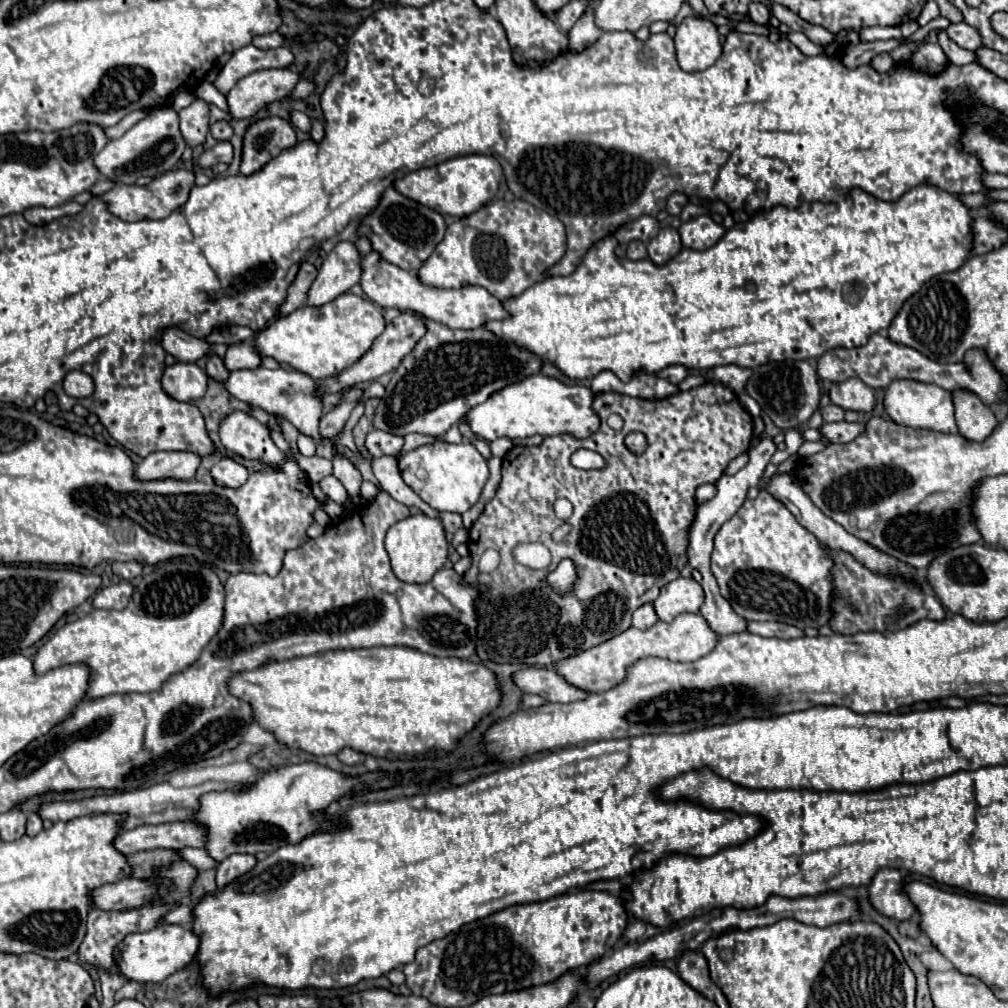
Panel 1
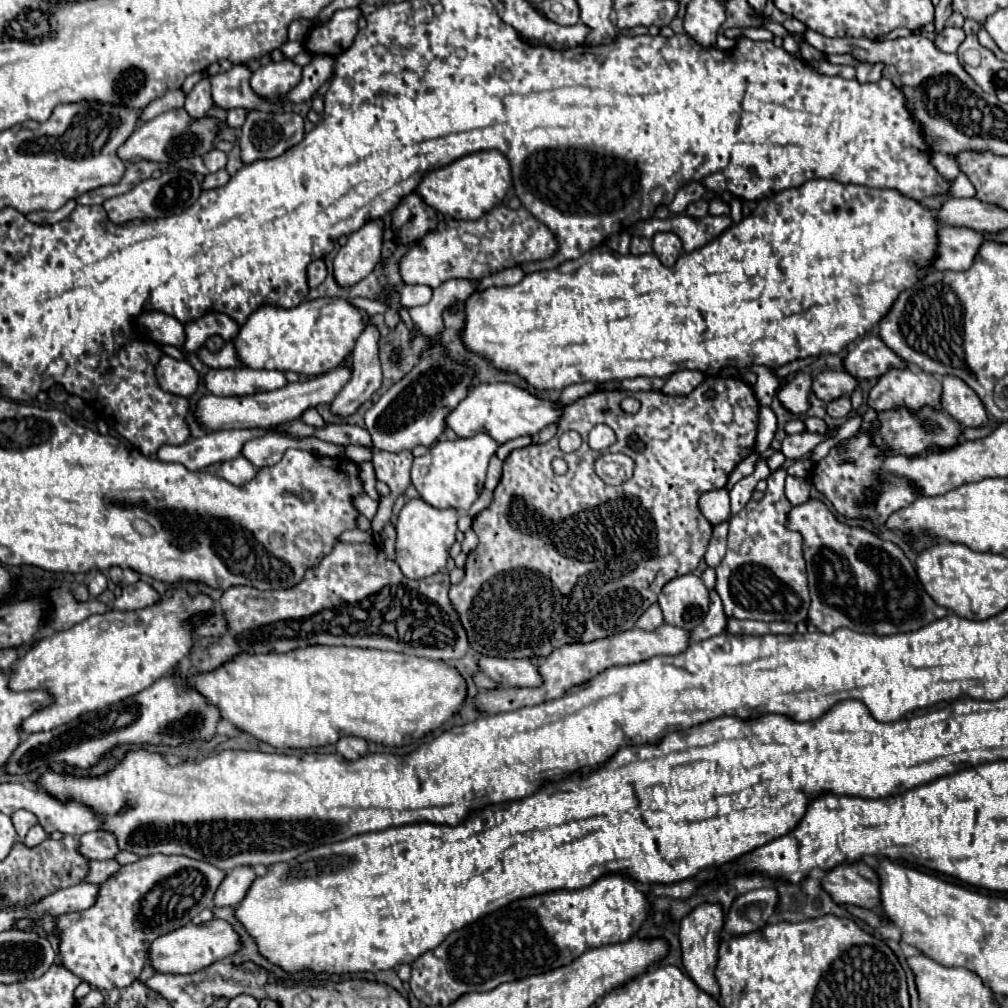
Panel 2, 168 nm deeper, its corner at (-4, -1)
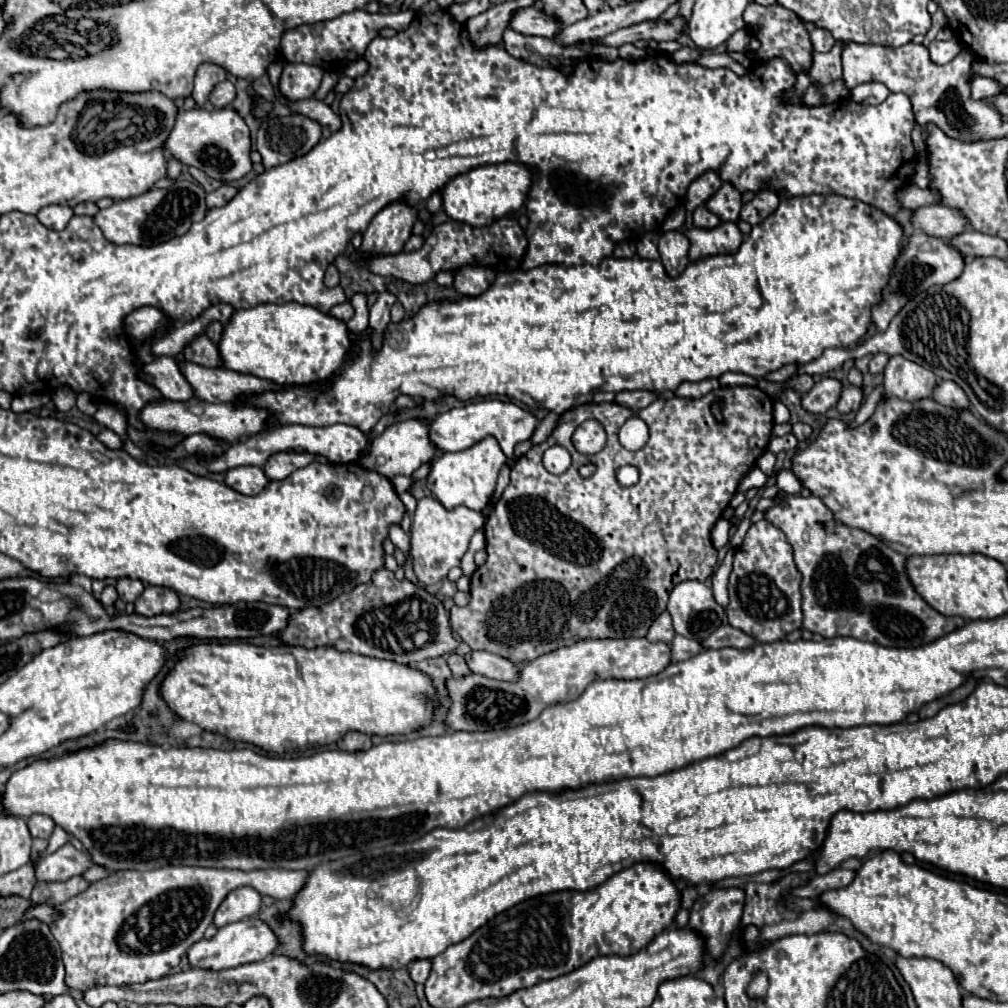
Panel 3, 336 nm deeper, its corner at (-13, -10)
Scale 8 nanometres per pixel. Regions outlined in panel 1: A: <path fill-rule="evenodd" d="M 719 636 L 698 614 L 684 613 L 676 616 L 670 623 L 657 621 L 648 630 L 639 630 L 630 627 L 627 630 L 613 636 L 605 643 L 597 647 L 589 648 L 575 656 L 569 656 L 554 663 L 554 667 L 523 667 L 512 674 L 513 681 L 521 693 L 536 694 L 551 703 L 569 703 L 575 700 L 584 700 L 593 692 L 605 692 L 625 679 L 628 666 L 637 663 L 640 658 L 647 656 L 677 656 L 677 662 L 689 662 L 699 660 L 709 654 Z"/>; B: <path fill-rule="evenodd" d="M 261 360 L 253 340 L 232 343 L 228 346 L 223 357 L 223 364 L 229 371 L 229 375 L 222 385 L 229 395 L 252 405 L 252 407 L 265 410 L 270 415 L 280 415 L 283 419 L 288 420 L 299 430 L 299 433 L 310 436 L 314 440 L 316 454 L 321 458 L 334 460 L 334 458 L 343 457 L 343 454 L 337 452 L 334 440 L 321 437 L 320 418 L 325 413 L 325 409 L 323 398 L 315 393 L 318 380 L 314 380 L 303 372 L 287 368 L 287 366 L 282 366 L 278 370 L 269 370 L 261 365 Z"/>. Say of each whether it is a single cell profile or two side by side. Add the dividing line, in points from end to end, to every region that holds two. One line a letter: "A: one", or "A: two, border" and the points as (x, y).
A: two, border (553, 667), (569, 683), (588, 693)
B: two, border (260, 365), (254, 368), (235, 369), (229, 372)

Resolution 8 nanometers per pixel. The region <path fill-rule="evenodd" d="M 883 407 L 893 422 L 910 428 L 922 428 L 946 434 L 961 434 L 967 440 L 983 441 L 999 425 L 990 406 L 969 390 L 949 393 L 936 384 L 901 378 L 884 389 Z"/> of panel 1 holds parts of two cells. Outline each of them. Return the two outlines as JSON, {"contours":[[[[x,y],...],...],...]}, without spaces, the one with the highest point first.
{"contours":[[[[901,378],[893,380],[884,389],[883,407],[893,422],[910,428],[922,428],[946,434],[958,434],[958,426],[954,418],[954,407],[948,390],[936,384],[918,382]]],[[[969,390],[950,393],[958,433],[967,440],[983,441],[999,425],[990,406]]]]}

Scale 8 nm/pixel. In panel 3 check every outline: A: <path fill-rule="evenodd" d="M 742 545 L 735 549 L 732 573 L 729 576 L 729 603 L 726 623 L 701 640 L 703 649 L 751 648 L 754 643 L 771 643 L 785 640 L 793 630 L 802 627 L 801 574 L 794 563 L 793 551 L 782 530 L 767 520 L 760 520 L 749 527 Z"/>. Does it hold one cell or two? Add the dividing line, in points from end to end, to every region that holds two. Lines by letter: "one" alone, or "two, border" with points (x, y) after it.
A: two, border (725, 623), (747, 633), (755, 642)

